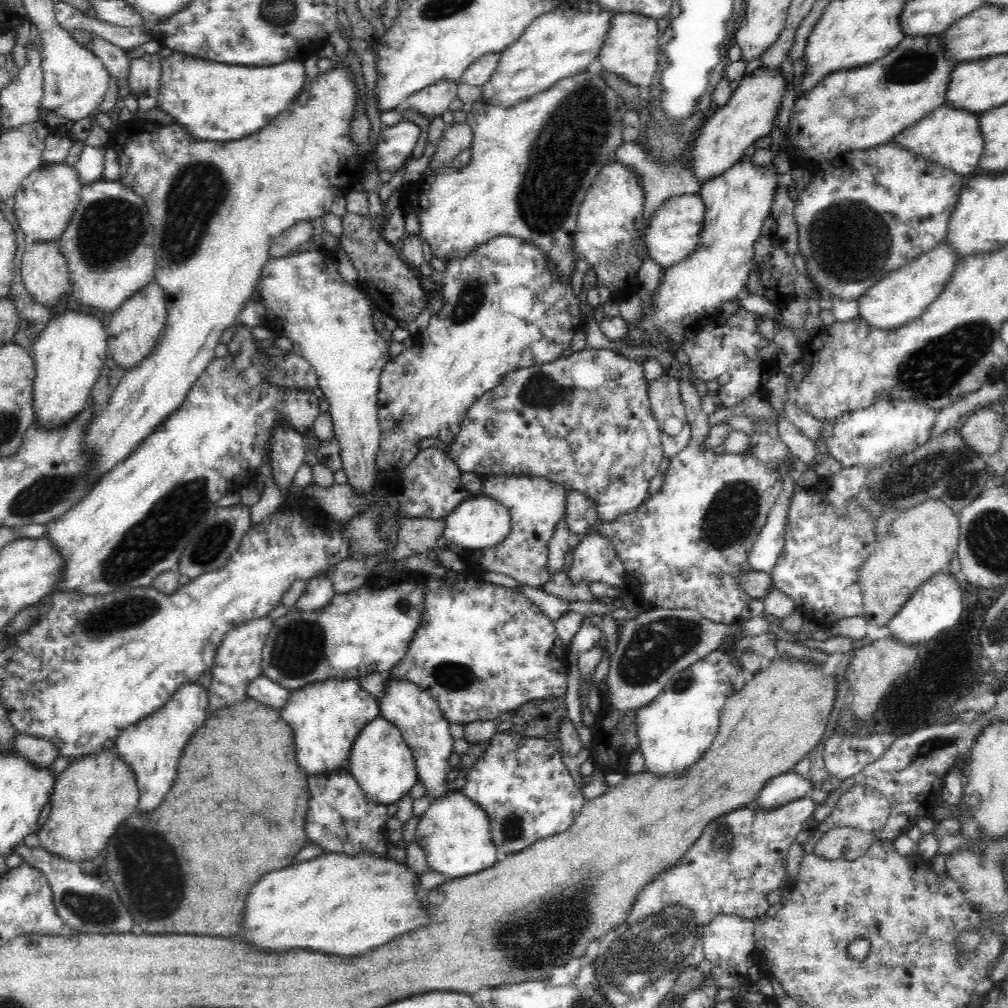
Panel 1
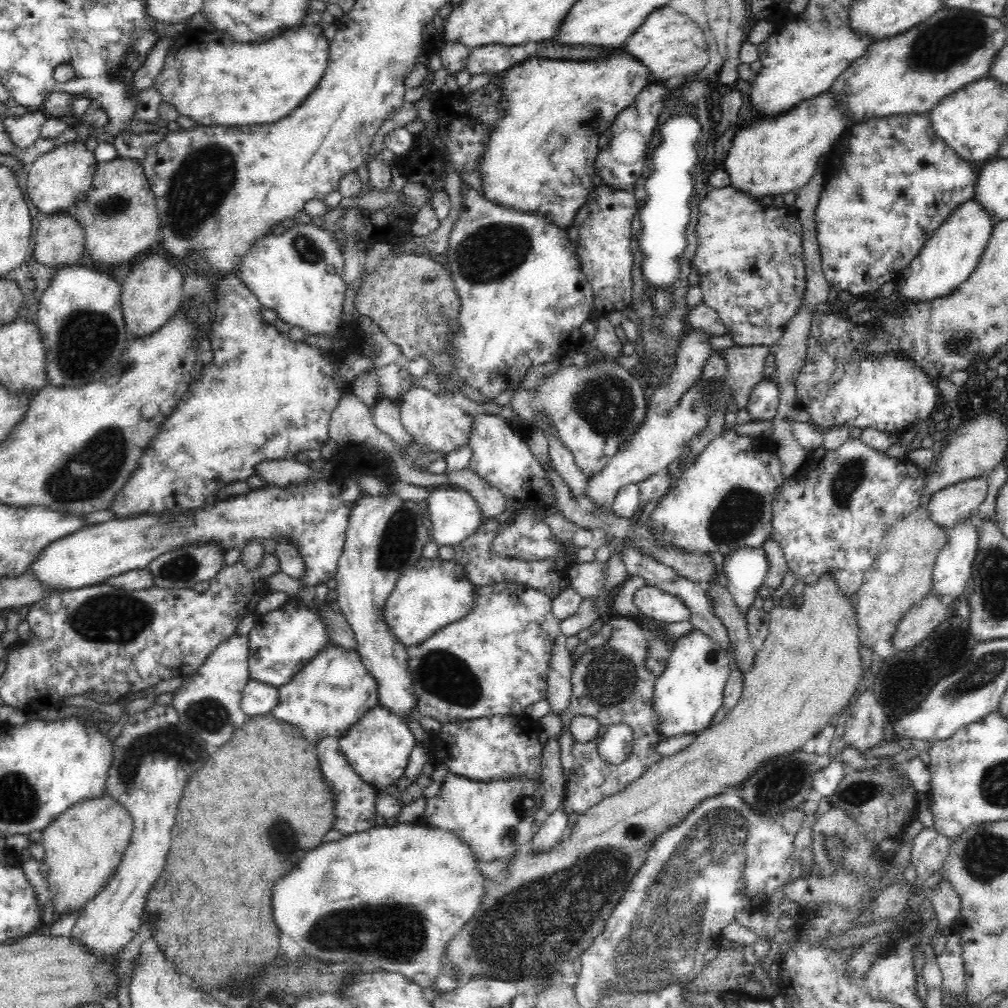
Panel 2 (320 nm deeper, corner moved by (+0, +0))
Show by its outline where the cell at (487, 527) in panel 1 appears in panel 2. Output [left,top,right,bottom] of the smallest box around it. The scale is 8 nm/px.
[425,489,481,546]

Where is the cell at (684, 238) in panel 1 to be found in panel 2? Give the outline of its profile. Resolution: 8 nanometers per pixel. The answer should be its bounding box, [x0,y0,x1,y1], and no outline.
[691,185,806,347]

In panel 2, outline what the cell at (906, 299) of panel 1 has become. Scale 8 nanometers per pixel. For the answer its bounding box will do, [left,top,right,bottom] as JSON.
[896,197,995,303]

